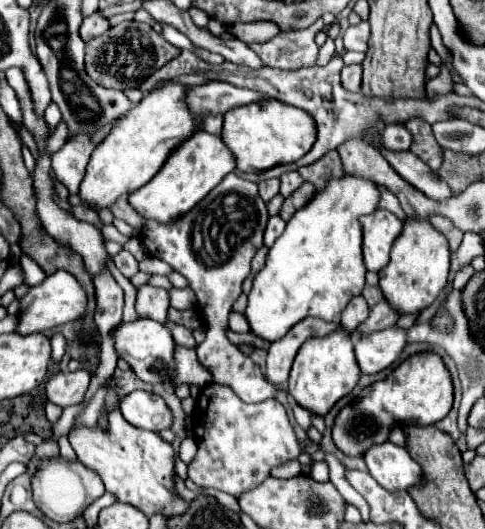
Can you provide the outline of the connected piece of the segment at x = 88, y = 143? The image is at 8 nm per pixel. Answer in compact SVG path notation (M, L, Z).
M111 125L97 131L93 137L79 135L75 139L69 139L61 151L55 153L53 157L53 171L57 175L57 181L63 183L69 193L79 191L79 183L83 179L86 171L87 161L91 151L103 141L103 137L111 131Z

